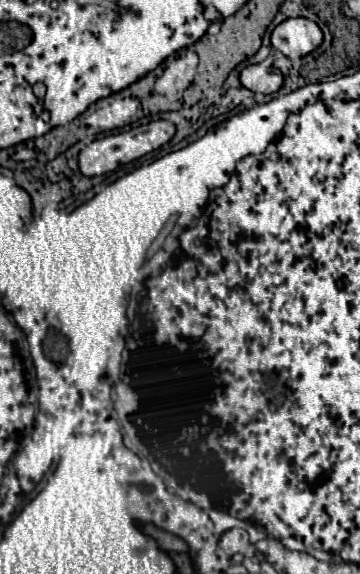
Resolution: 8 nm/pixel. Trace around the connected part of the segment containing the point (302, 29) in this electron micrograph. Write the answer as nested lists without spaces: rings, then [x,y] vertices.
[[[288,18],[272,32],[272,46],[288,58],[302,58],[316,50],[324,34],[310,18]]]

